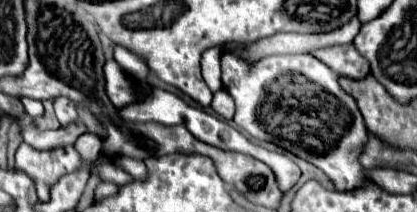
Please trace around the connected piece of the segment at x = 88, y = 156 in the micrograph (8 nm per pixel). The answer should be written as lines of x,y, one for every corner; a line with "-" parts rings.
86,132
79,136
75,142
75,149
83,160
85,160
85,166
91,168
92,164
98,158
103,141
96,135

